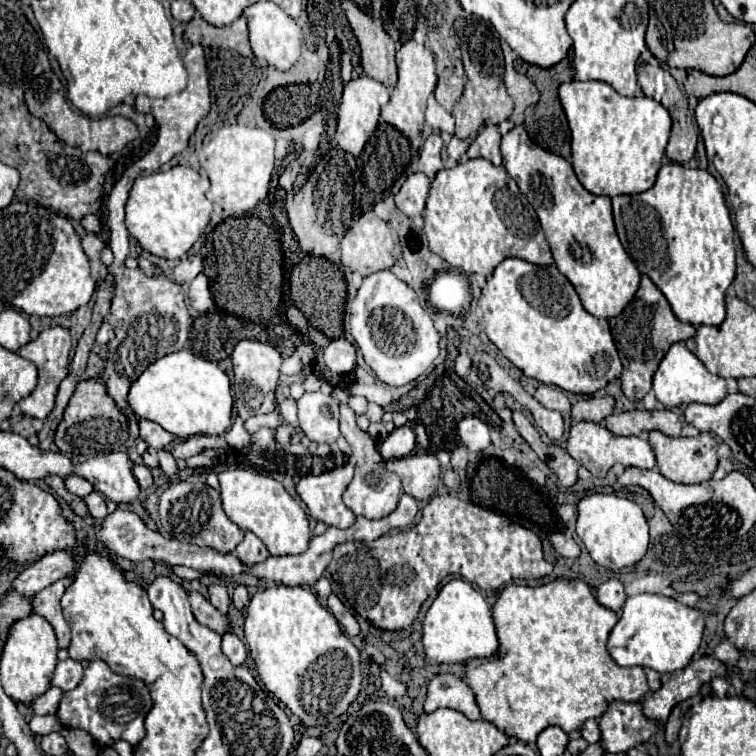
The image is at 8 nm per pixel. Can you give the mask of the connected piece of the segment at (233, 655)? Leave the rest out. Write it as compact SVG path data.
M225 633L223 635L223 653L229 657L229 661L233 665L243 665L245 655L247 655L243 641L235 633Z

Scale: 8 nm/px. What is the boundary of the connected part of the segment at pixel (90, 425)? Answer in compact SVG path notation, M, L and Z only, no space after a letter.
M87 379L87 381L81 381L63 413L63 421L59 423L57 431L55 431L55 445L57 449L65 455L65 457L71 457L71 461L87 461L91 457L97 457L99 453L113 453L115 449L123 449L125 441L129 437L129 427L127 427L127 419L125 415L117 409L115 401L107 395L107 389L101 381L95 381L95 379Z

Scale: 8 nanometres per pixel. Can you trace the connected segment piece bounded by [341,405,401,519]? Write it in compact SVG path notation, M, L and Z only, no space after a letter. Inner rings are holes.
M341 405L341 435L347 439L347 443L351 445L353 449L353 455L357 457L357 467L355 467L355 477L353 481L349 483L347 491L343 493L343 503L355 513L355 515L361 515L361 517L367 517L367 519L381 519L381 517L387 517L395 507L397 507L397 501L399 501L399 495L401 495L401 481L397 475L387 475L381 465L383 465L383 459L375 447L375 441L371 439L371 435L367 431L361 431L355 423L355 413L353 409L349 409L347 405Z

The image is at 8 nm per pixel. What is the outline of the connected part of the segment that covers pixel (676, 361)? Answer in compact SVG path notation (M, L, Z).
M675 343L665 359L661 361L659 369L655 371L653 377L653 391L659 399L659 403L663 403L667 409L677 407L681 403L689 405L689 403L703 403L703 405L717 405L719 401L725 399L727 389L725 389L725 379L719 375L711 375L707 371L707 367L685 347L685 343Z

